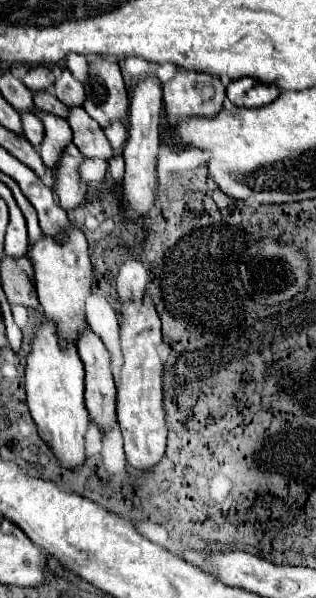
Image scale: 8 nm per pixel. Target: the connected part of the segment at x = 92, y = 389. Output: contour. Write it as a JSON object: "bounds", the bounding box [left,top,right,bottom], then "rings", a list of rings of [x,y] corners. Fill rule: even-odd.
{"bounds":[77,326,115,430],"rings":[[[85,326],[77,340],[85,364],[85,406],[101,430],[115,422],[115,382],[111,374],[111,352],[103,340]]]}

